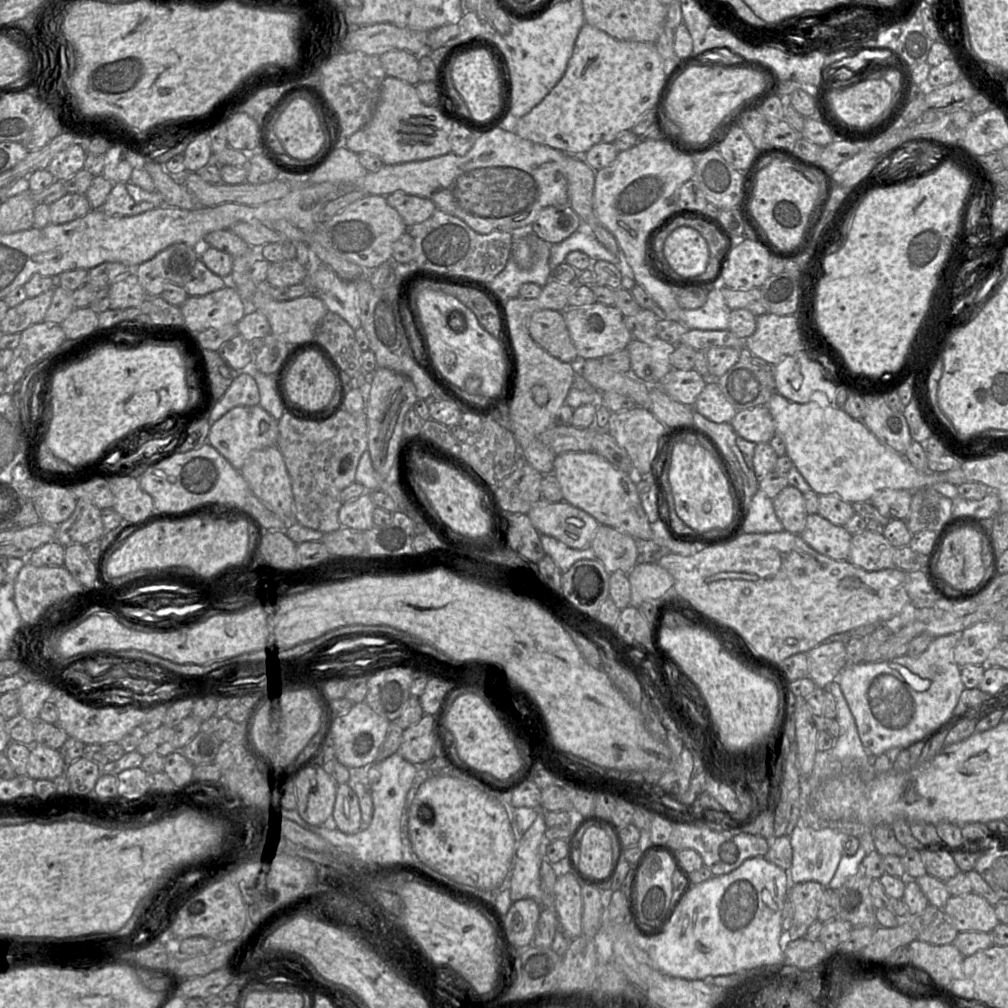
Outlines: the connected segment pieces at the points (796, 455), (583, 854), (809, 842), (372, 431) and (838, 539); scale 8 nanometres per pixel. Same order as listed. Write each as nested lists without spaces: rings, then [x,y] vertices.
[[[776,391],[766,405],[776,434],[785,442],[786,455],[818,495],[836,493],[854,504],[870,501],[875,492],[883,489],[913,491],[933,487],[950,499],[958,498],[957,485],[930,483],[930,473],[936,471],[918,471],[903,455],[881,443],[861,419],[852,418],[843,408],[820,406],[815,401],[796,403]]]
[[[590,826],[584,830],[579,843],[578,867],[589,876],[604,877],[611,869],[613,851],[610,832],[600,826]]]
[[[799,816],[799,823],[790,835],[790,844],[792,847],[790,874],[792,883],[815,881],[823,887],[828,887],[843,856],[843,845],[847,836],[851,835],[846,835],[830,828],[816,830],[803,825],[800,823]]]
[[[376,368],[365,408],[367,449],[374,470],[386,481],[394,482],[395,458],[406,440],[403,434],[404,418],[417,400],[415,385],[408,376],[388,368]]]
[[[809,514],[801,538],[815,551],[833,560],[849,560],[852,535],[844,526],[835,525],[819,515]]]

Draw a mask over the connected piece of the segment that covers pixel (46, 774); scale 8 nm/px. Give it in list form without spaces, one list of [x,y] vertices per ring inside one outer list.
[[[38,744],[30,747],[27,775],[33,780],[53,780],[65,772],[66,766],[59,749]]]

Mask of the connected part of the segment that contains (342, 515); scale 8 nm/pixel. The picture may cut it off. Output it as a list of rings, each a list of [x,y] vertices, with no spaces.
[[[371,492],[342,503],[339,510],[339,521],[346,526],[359,531],[366,531],[374,526],[373,511],[375,505],[370,497]]]

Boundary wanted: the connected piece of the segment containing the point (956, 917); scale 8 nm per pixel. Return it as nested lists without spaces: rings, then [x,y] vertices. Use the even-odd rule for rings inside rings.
[[[973,892],[967,895],[951,896],[943,911],[958,932],[991,933],[1000,923],[995,907],[985,898]]]

